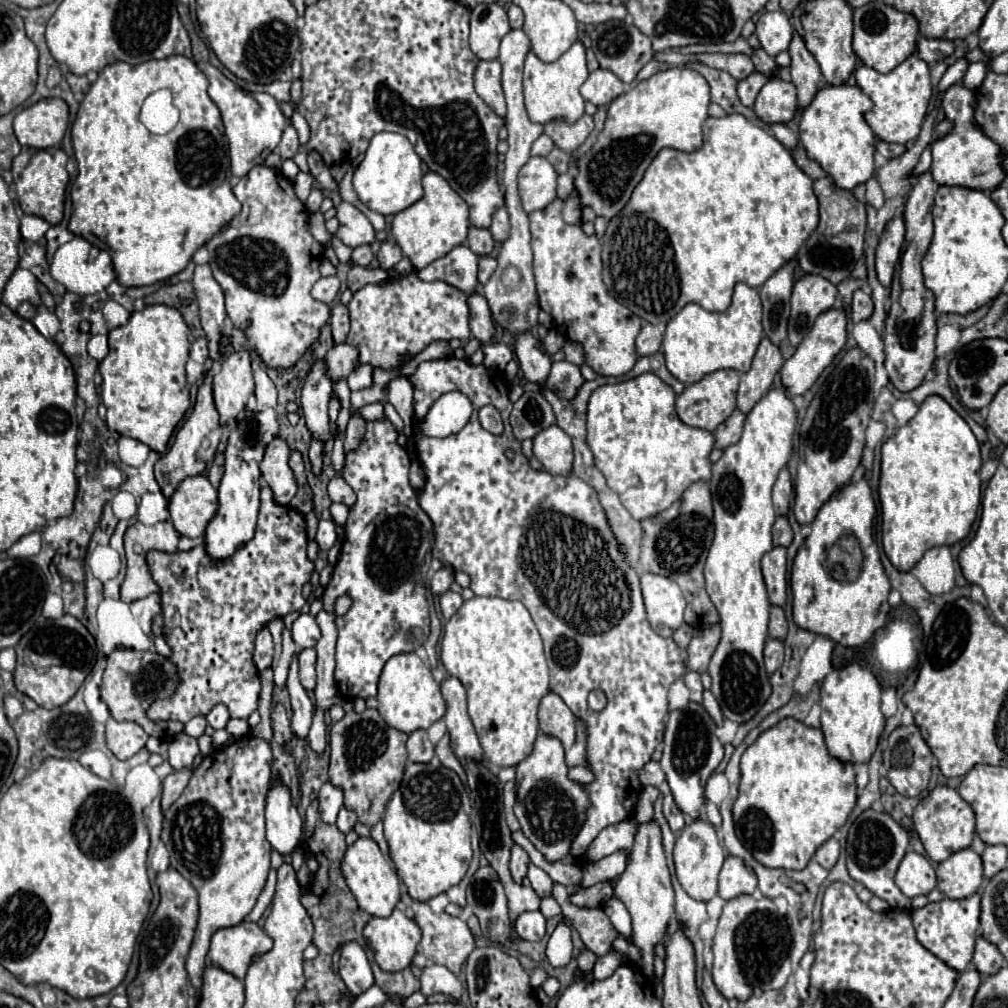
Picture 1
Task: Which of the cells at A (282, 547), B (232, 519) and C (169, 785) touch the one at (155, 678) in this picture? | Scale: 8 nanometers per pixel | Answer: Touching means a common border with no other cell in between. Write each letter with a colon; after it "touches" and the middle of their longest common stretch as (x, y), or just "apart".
A: touches (166, 697)
B: apart
C: apart

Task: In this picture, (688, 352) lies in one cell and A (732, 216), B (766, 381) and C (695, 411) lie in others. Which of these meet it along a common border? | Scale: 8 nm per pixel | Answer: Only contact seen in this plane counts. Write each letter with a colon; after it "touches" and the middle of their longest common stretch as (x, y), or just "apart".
A: touches (711, 310)
B: touches (753, 356)
C: touches (714, 372)

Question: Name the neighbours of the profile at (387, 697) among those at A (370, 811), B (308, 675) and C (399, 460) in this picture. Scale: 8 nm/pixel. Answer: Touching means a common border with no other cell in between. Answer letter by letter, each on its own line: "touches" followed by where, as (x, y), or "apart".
A: touches (389, 724)
B: apart
C: touches (384, 665)

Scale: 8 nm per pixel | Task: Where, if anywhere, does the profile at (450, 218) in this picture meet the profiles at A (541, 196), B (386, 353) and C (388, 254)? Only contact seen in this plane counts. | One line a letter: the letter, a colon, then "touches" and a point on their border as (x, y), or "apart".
A: apart
B: touches (410, 262)
C: touches (397, 244)

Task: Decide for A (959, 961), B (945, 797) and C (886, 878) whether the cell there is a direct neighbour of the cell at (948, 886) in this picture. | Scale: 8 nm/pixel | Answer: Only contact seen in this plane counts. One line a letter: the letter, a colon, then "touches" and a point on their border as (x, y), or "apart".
A: touches (961, 898)
B: touches (953, 852)
C: apart

